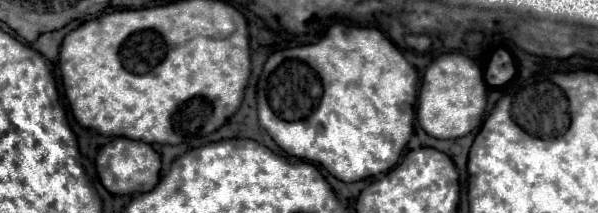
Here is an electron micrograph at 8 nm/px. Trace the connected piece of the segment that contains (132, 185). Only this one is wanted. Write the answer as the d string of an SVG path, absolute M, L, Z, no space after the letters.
M115 138L113 142L101 146L101 154L97 156L99 178L111 194L125 196L125 194L149 192L159 182L159 170L161 170L159 154L149 144L131 138Z

